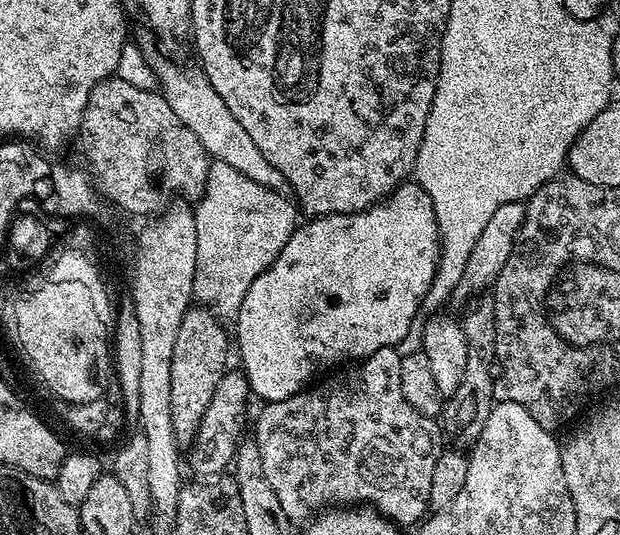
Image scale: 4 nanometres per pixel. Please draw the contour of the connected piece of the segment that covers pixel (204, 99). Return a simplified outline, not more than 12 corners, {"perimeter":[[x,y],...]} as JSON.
{"perimeter":[[154,60],[158,90],[212,160],[284,190],[198,66]]}

